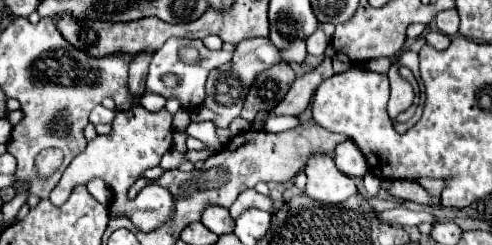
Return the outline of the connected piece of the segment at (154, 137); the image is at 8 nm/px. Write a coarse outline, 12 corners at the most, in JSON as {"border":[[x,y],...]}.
{"border":[[137,105],[117,113],[51,191],[67,201],[86,175],[109,183],[111,215],[129,187],[173,147],[173,115]]}

